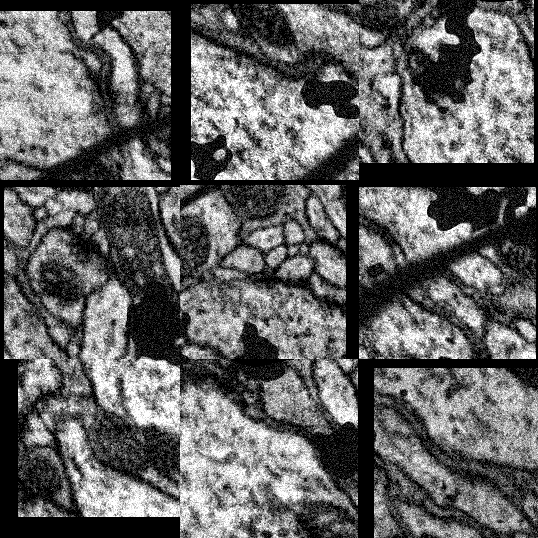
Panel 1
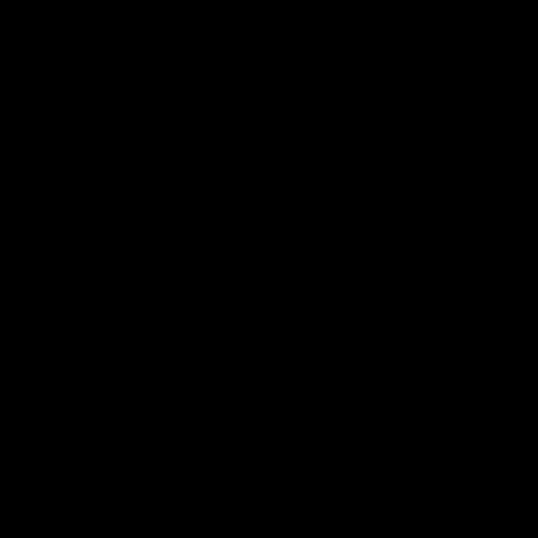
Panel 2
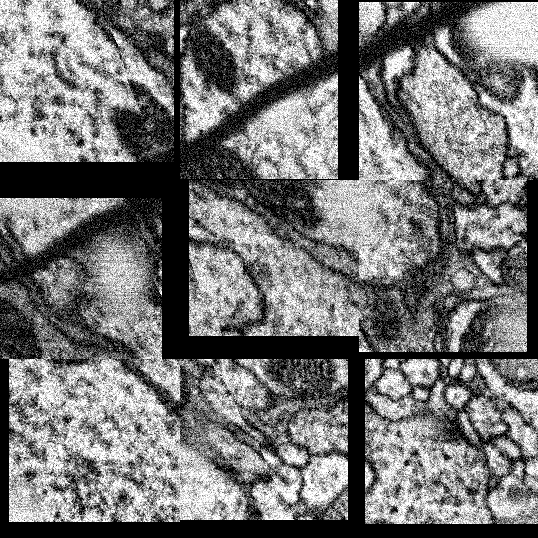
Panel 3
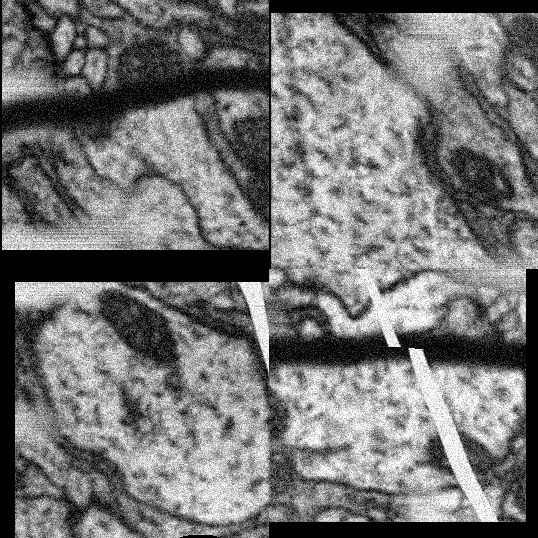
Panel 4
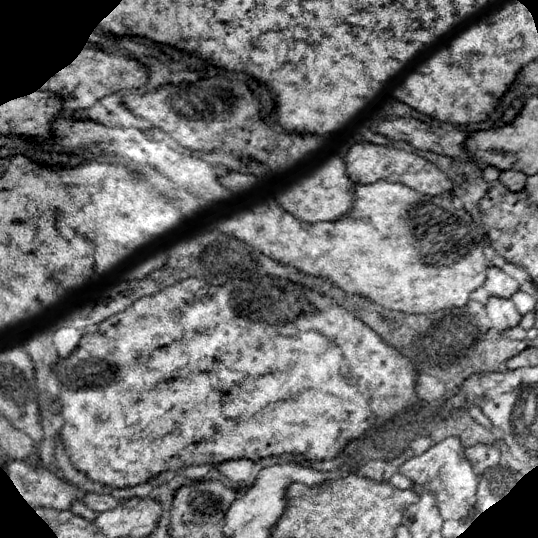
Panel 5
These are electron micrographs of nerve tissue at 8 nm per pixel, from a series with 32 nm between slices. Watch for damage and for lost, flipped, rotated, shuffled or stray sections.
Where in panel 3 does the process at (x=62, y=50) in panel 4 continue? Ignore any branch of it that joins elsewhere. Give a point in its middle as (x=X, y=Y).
(x=456, y=396)

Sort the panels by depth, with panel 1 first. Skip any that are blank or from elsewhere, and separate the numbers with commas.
1, 4, 5, 3

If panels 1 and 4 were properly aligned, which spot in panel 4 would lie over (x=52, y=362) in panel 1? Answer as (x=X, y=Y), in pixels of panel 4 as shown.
(x=349, y=517)

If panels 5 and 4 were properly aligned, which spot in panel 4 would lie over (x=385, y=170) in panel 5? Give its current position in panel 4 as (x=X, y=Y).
(x=90, y=182)

